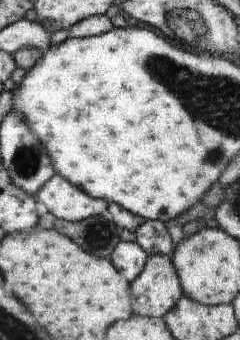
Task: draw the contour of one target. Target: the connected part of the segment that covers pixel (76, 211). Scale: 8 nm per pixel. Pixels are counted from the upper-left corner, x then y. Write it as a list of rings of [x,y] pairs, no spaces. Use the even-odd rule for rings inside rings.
[[[57,173],[35,195],[56,220],[82,221],[95,215],[103,215],[106,202],[86,194],[66,177]]]

